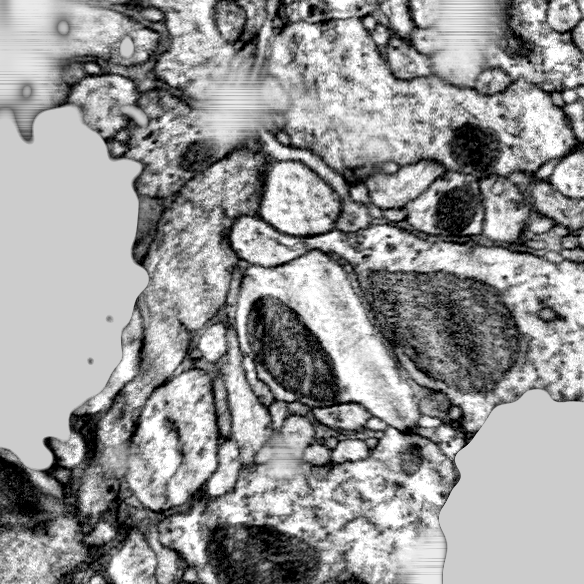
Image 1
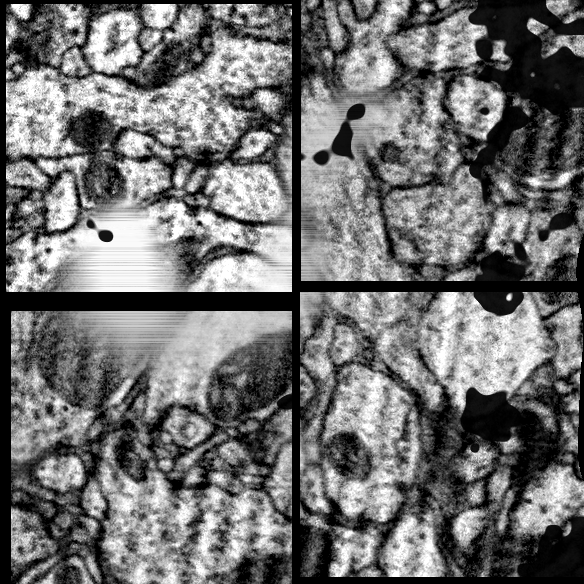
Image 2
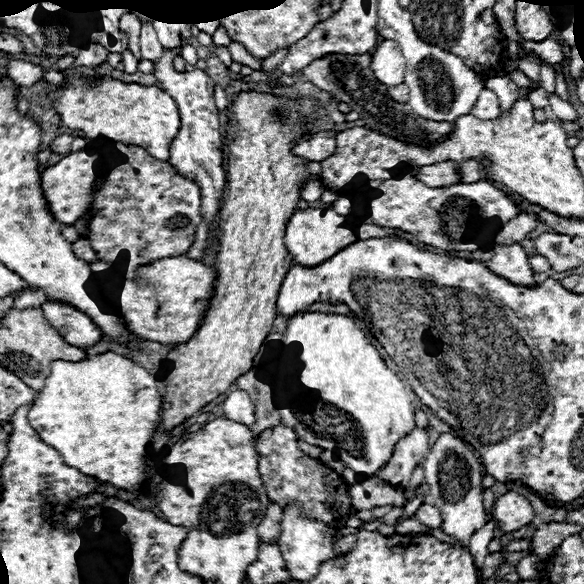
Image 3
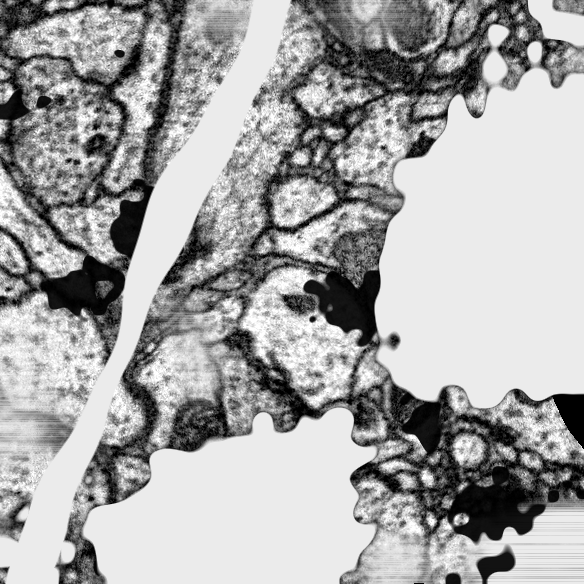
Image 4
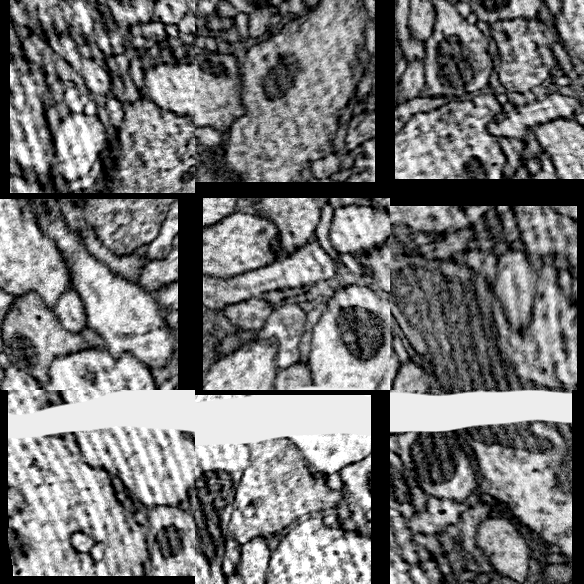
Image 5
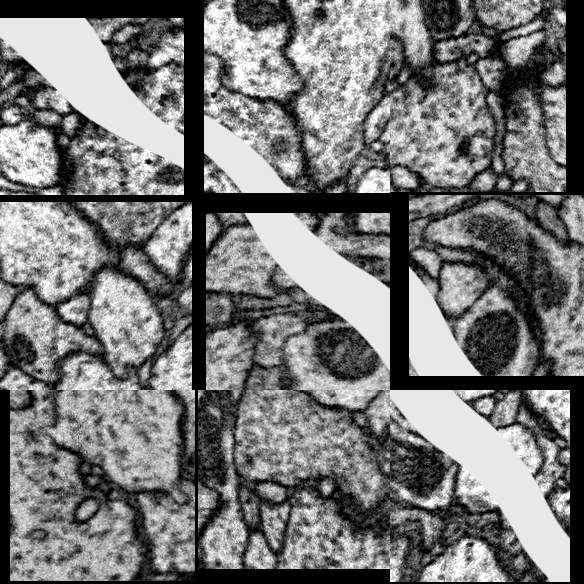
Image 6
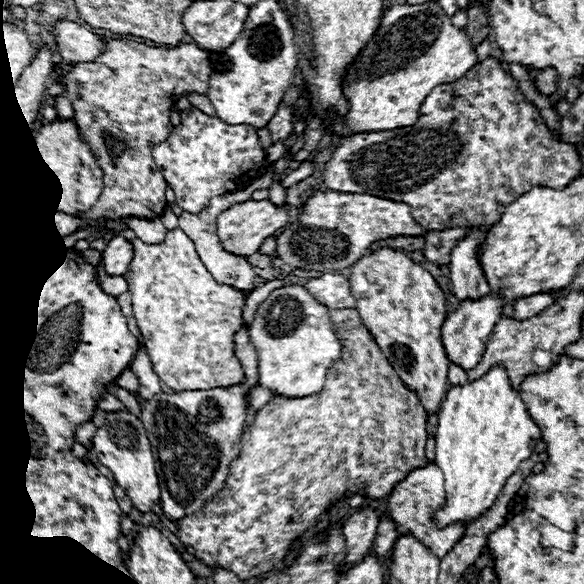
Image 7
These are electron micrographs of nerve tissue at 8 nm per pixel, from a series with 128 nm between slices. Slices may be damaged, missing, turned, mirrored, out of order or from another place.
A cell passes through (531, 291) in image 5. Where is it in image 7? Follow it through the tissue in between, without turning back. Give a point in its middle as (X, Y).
(116, 259)

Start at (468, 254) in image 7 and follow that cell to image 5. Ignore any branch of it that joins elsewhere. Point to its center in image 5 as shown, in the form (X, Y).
(209, 210)

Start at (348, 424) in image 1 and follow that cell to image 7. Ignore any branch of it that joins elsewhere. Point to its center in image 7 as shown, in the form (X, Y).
(231, 271)

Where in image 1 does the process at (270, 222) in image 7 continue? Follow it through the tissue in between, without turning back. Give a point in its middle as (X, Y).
(298, 203)

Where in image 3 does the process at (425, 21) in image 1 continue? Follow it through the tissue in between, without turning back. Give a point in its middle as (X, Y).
(389, 65)

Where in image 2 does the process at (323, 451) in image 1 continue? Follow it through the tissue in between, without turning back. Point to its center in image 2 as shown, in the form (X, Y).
(223, 479)

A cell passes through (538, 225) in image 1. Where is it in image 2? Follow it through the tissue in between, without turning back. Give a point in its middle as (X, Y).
(24, 207)

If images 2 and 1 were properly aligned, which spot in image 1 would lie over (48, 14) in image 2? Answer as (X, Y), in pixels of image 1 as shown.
(529, 33)

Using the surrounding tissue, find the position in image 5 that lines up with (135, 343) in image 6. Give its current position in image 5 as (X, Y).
(152, 357)

